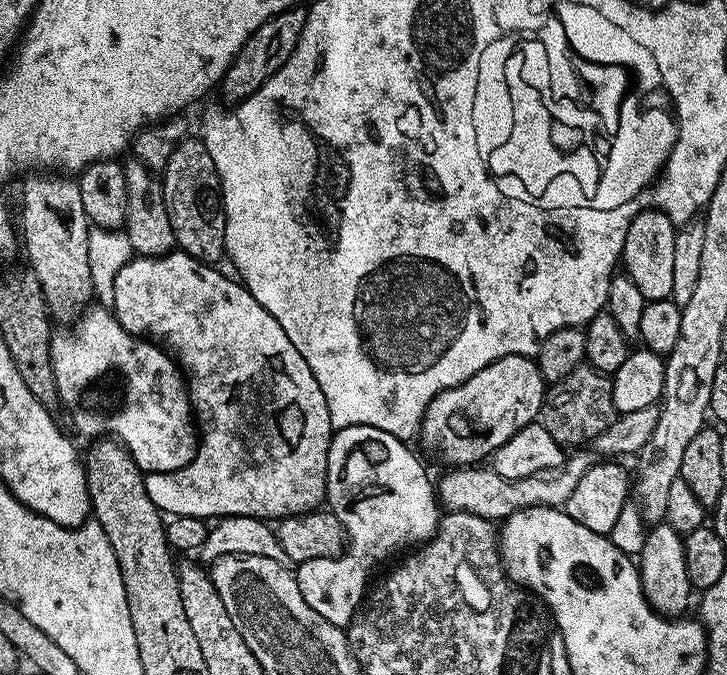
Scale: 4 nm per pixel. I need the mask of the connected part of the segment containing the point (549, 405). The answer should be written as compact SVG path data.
M587 362L580 364L566 378L551 385L544 393L544 405L538 417L538 423L562 446L584 446L594 442L606 426L616 421L618 413L614 406L612 378L607 372L591 368Z

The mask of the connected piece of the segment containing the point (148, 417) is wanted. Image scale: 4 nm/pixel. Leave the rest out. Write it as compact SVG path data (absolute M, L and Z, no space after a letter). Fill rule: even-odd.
M92 306L71 327L60 326L53 331L50 358L59 407L68 411L78 435L119 440L145 474L173 472L192 461L198 443L192 402L181 369L161 345L131 336L107 307Z

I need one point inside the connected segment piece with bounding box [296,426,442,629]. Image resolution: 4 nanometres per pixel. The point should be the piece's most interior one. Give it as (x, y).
(371, 473)

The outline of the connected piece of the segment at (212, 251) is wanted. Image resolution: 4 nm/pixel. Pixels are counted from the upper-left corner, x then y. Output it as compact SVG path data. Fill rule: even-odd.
M187 136L176 145L161 178L163 201L177 247L204 263L216 264L225 255L225 210L220 176L203 139Z

